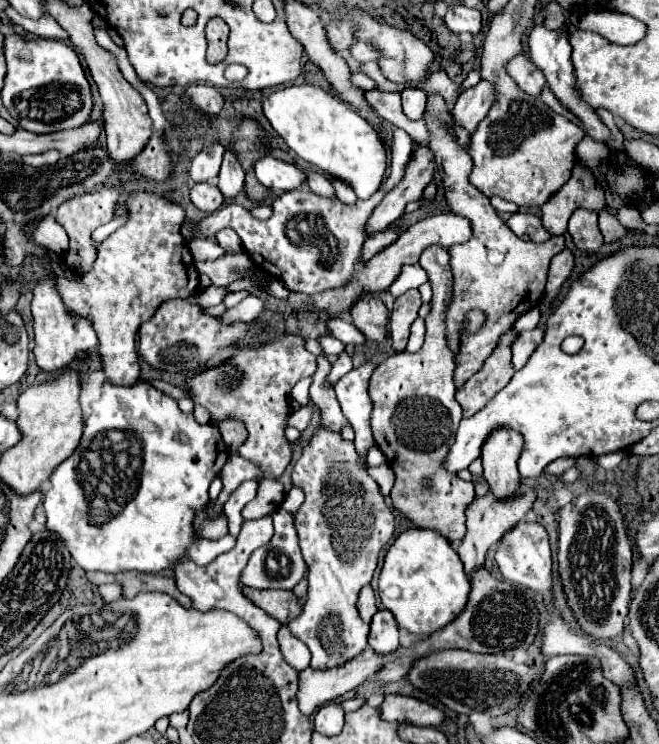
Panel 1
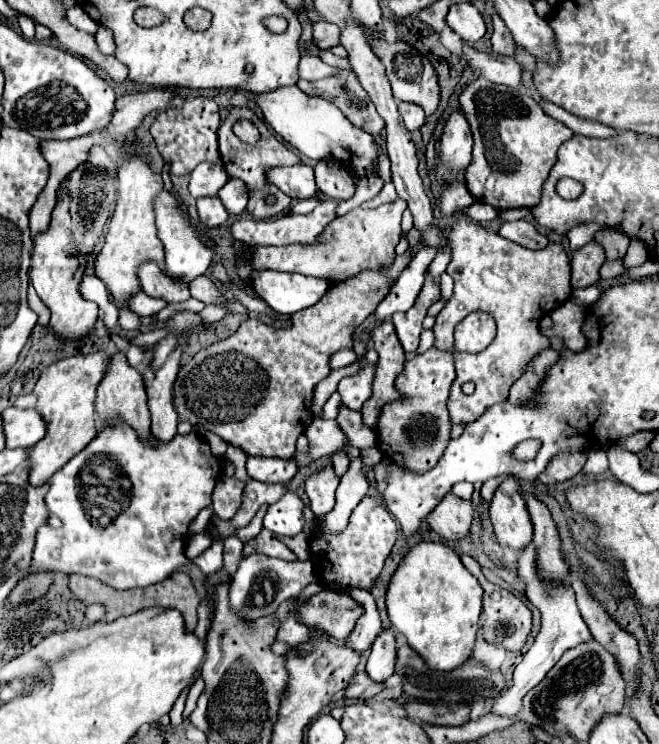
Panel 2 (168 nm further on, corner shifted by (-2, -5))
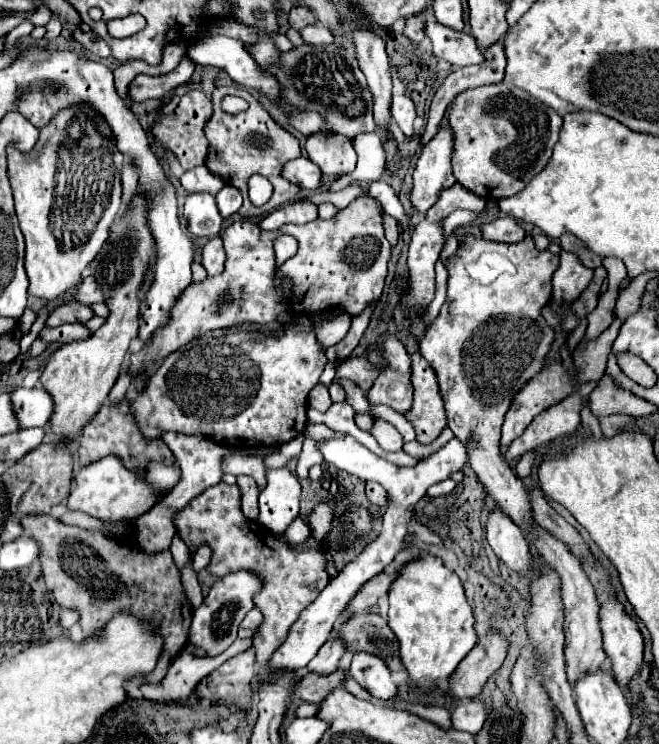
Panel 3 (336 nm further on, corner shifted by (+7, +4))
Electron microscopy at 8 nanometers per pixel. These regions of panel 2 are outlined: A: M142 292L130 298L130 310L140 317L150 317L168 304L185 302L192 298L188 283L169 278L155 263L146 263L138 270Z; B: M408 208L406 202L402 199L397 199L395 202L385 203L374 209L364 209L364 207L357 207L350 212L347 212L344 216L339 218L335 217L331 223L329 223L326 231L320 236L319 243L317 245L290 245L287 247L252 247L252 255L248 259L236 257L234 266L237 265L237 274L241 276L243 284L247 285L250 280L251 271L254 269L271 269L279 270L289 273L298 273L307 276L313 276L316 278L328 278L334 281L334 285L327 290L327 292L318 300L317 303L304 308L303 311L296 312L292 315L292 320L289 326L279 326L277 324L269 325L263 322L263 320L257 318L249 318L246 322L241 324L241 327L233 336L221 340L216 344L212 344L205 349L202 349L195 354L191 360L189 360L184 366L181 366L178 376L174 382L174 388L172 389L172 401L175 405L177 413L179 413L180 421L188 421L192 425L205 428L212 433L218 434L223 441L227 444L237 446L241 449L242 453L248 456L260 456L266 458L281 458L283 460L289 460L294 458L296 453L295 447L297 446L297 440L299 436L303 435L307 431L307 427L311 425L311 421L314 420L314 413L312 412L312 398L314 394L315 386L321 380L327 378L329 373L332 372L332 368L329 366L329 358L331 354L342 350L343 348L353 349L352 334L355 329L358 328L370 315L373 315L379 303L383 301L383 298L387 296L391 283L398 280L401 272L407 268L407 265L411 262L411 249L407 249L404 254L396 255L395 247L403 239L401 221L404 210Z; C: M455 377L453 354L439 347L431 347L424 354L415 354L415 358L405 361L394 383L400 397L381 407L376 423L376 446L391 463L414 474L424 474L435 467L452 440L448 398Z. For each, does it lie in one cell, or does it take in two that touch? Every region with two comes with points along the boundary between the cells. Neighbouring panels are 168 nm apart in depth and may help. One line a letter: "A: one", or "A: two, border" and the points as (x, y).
A: two, border (142, 292), (162, 297), (168, 303)
B: two, border (396, 255), (387, 264), (383, 264), (378, 268), (363, 269), (347, 279), (334, 283)
C: one

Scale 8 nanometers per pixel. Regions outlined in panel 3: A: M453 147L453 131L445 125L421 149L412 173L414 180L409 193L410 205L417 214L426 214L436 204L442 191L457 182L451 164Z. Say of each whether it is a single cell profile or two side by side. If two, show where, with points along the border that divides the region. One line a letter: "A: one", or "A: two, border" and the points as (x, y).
A: one

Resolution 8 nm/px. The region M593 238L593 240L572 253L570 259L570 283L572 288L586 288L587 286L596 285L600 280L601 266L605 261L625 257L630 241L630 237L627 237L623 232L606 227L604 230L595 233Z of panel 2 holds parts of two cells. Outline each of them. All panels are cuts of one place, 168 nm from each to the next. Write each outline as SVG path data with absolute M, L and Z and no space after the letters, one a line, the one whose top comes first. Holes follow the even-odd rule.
M605 227L604 230L595 233L593 238L604 248L606 261L625 257L630 237L627 237L623 232L618 232L618 230Z
M595 239L572 253L570 283L572 288L586 288L600 280L600 269L606 261L603 247Z

